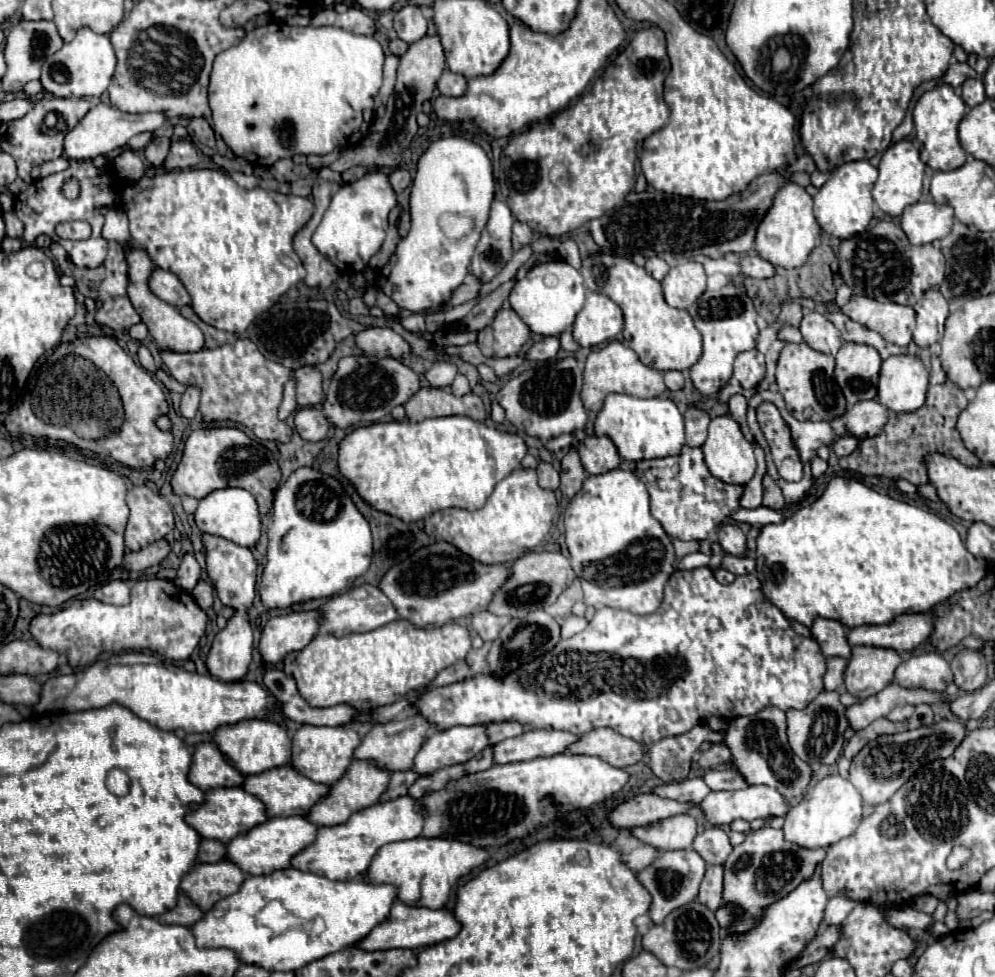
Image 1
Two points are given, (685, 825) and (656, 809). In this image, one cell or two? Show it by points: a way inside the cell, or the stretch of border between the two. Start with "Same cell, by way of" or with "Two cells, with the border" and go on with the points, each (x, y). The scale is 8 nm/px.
Two cells, with the border (632, 830), (635, 827), (657, 823), (661, 819), (691, 813)

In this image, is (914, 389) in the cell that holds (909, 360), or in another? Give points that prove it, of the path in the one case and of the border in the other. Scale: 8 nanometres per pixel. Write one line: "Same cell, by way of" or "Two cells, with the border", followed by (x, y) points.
Same cell, by way of (906, 375)

